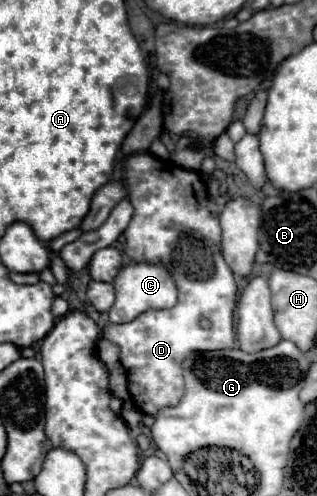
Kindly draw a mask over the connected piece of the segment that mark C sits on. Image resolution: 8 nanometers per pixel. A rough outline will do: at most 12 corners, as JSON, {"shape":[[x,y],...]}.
{"shape":[[131,262],[115,282],[113,324],[171,308],[177,286],[163,264]]}

